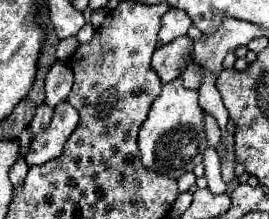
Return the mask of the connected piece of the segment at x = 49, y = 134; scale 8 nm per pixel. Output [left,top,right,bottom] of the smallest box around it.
[25,102,79,166]

